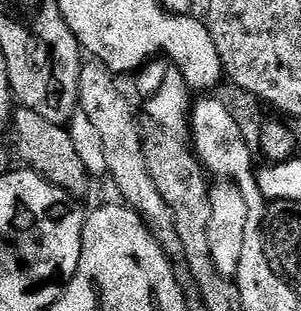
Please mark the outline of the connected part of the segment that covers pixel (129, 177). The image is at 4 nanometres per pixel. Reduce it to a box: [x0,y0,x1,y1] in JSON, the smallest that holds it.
[79,61,181,257]

